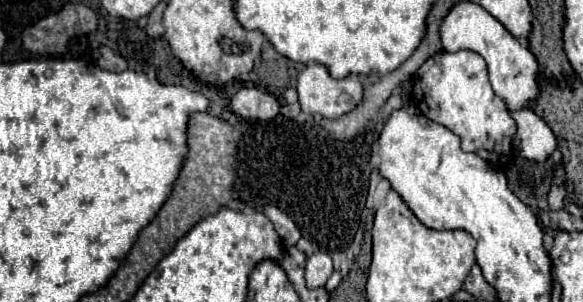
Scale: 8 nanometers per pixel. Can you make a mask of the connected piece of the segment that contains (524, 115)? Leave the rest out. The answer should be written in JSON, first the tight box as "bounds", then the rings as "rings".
{"bounds":[511,107,557,161],"rings":[[[527,107],[511,111],[511,117],[517,123],[517,137],[513,141],[515,153],[529,161],[545,161],[557,147],[557,141],[545,121]]]}

